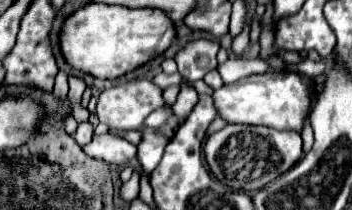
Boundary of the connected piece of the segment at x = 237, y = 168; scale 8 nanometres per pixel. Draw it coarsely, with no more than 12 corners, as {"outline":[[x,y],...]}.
{"outline":[[227,124],[211,134],[213,176],[243,192],[293,168],[297,132]]}

